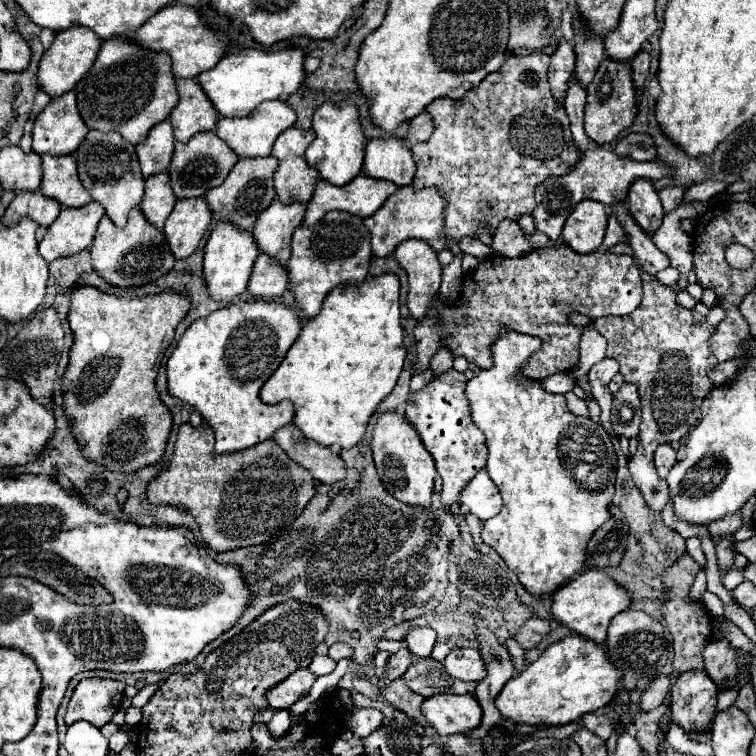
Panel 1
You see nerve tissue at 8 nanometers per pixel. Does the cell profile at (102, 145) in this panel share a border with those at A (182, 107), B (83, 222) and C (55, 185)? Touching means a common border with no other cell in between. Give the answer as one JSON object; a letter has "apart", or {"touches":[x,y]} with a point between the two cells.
{"A":"apart","B":{"touches":[100,204]},"C":{"touches":[80,179]}}

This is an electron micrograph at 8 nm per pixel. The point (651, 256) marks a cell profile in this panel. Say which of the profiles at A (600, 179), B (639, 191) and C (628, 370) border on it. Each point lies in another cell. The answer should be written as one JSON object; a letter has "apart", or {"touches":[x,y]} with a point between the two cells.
{"A":{"touches":[616,202]},"B":{"touches":[635,221]},"C":{"touches":[647,273]}}

